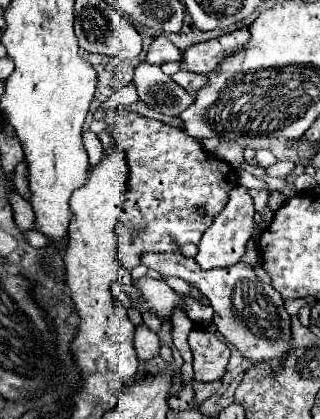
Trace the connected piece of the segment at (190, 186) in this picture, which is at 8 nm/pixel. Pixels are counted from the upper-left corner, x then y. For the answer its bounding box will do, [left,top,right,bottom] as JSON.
[104,109,238,271]

